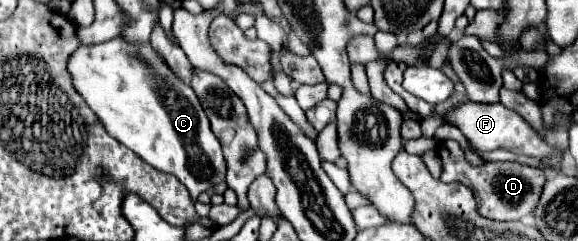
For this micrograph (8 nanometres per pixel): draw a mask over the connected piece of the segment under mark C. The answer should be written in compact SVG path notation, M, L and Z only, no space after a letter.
M113 38L113 40L103 42L103 44L81 46L81 48L77 48L77 50L71 54L71 58L69 58L69 72L71 72L71 76L73 76L73 84L75 84L77 92L85 98L85 102L89 104L89 108L91 108L91 110L97 114L97 118L103 122L105 130L107 130L113 138L117 138L121 144L125 144L127 148L131 148L131 150L133 150L139 158L143 158L147 164L155 166L155 168L161 170L161 172L173 174L173 176L189 190L189 196L191 196L193 202L197 202L197 196L199 196L201 192L209 192L213 186L225 182L225 170L227 170L227 166L225 166L225 158L223 158L223 152L221 152L221 144L219 144L219 140L215 138L215 134L211 132L209 120L207 120L207 116L205 116L205 112L203 112L203 108L201 108L201 104L199 104L199 100L197 100L197 94L193 92L193 88L191 88L189 84L185 84L181 78L177 78L177 74L173 74L173 70L169 70L169 66L165 66L165 62L161 62L161 54L157 56L157 52L153 50L153 46L151 46L149 42L125 42L125 38Z

